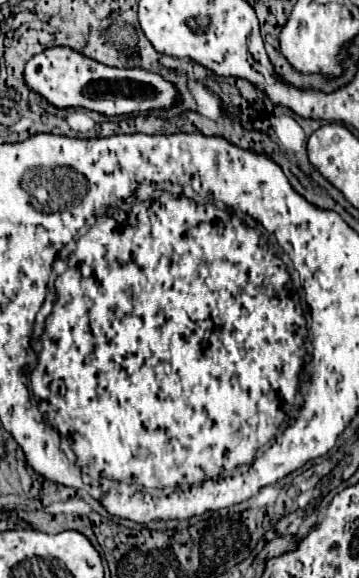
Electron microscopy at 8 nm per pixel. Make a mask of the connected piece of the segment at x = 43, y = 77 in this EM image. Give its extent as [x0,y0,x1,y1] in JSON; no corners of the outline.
[25,46,177,116]

